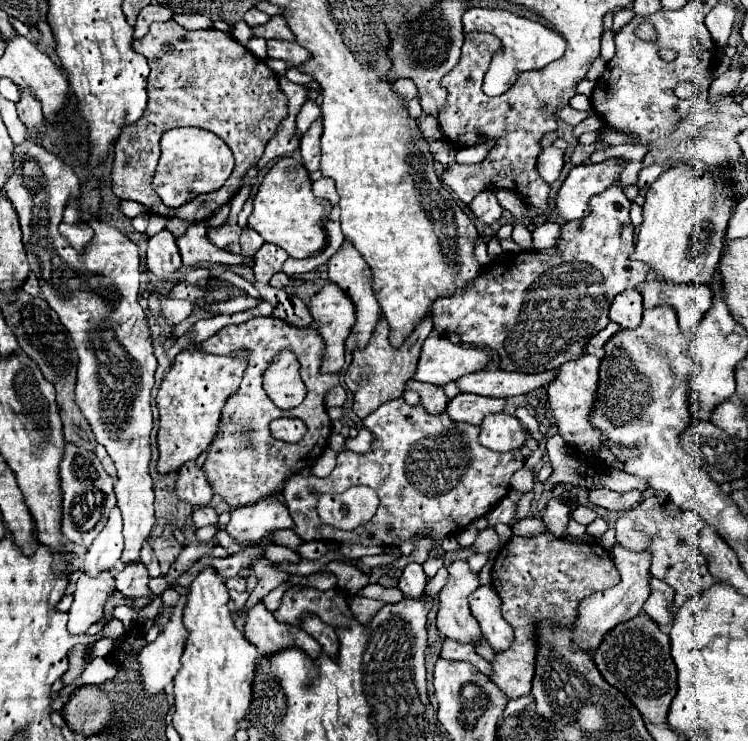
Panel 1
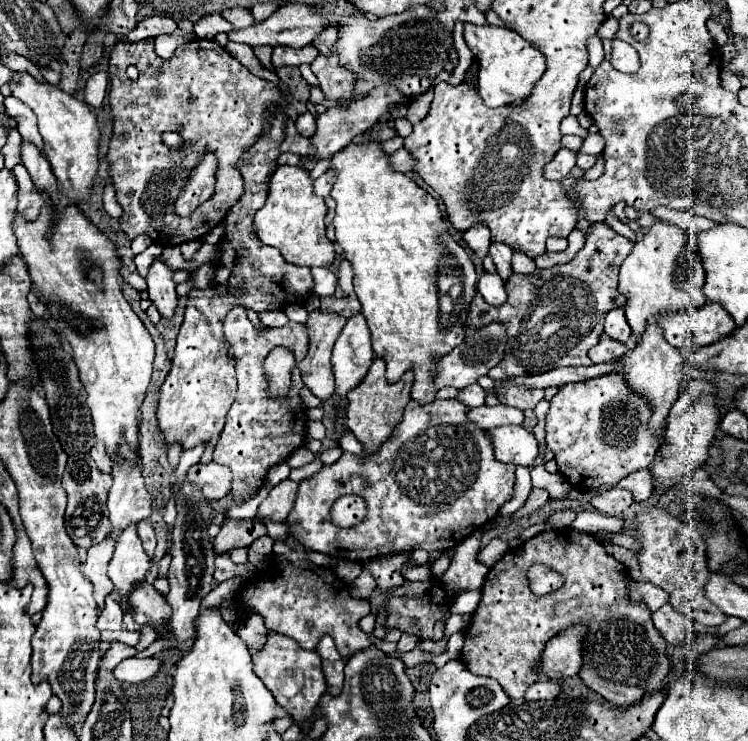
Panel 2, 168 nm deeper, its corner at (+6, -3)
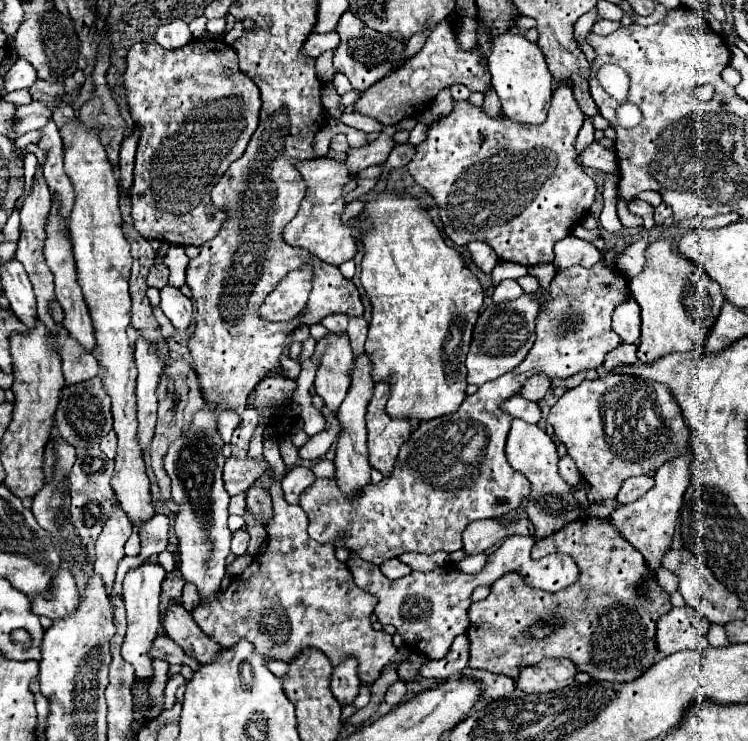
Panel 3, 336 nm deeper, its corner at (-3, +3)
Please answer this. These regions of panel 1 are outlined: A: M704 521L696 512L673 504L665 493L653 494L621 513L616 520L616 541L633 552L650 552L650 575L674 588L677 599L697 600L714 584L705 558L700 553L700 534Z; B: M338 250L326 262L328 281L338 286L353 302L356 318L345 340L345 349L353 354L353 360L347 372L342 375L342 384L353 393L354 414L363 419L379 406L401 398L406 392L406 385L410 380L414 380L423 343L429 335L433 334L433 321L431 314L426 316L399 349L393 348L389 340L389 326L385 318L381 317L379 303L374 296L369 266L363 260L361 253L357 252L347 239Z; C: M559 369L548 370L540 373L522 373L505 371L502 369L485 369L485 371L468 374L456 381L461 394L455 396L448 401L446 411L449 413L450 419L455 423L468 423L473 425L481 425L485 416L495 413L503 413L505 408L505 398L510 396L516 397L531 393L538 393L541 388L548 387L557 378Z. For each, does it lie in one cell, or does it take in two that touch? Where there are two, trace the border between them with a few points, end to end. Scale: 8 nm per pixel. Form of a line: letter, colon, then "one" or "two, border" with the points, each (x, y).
A: one
B: two, border (382, 317), (376, 323), (366, 346), (356, 349), (352, 353)
C: two, border (461, 393), (477, 393), (479, 395), (501, 397), (504, 399)

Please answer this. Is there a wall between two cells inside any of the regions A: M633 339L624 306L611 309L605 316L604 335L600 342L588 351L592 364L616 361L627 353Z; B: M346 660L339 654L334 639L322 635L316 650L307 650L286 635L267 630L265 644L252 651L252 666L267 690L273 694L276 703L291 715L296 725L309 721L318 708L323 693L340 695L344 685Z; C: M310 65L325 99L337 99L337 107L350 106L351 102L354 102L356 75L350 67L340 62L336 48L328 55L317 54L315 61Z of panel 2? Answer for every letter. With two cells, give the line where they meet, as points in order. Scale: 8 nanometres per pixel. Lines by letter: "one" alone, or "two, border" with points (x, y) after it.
A: two, border (604, 334), (616, 339), (628, 344)
B: two, border (316, 649), (316, 653), (321, 660), (326, 691)
C: one

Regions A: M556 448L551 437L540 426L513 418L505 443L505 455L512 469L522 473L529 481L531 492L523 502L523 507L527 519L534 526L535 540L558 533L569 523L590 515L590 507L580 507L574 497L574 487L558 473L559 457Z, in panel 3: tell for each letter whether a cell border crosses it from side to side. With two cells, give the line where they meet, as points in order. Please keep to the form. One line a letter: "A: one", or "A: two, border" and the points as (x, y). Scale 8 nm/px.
A: one

